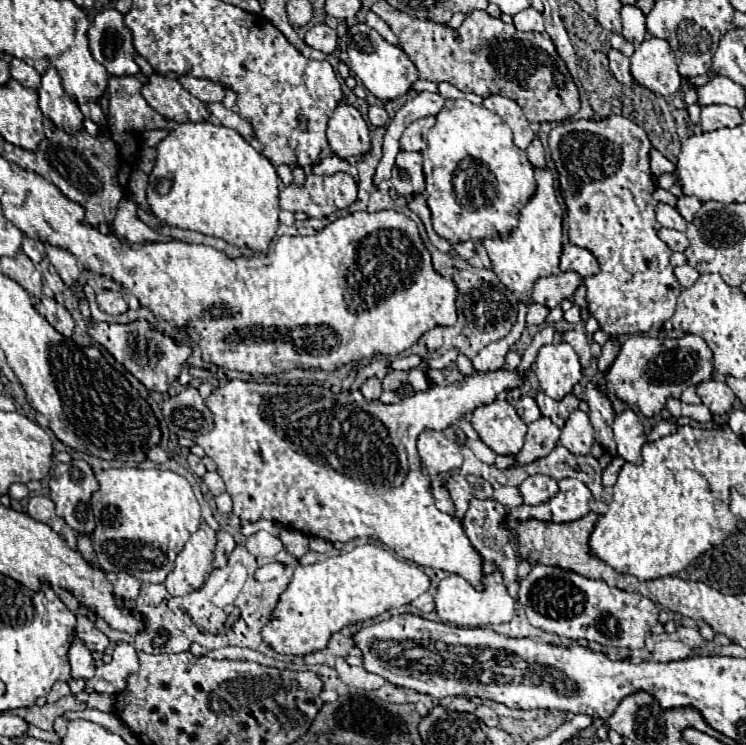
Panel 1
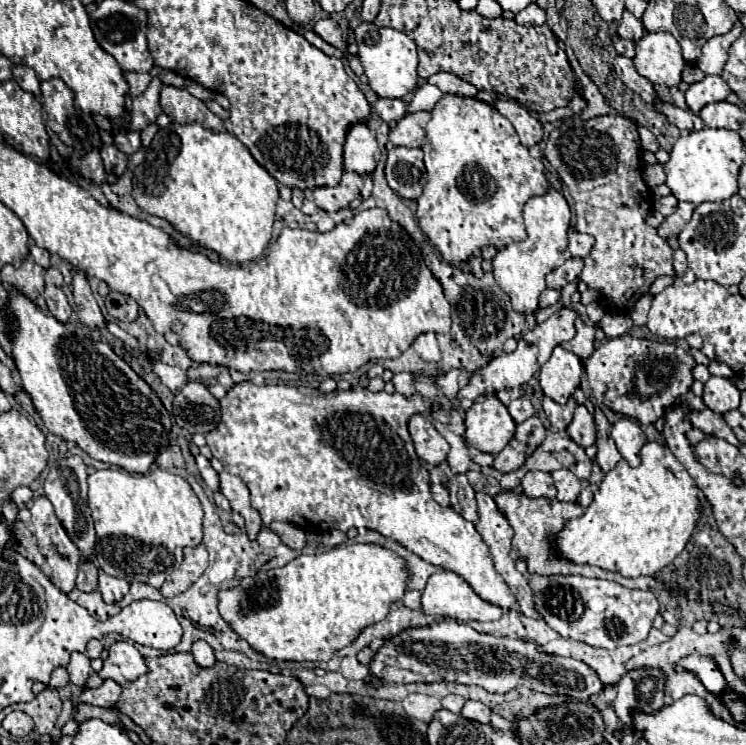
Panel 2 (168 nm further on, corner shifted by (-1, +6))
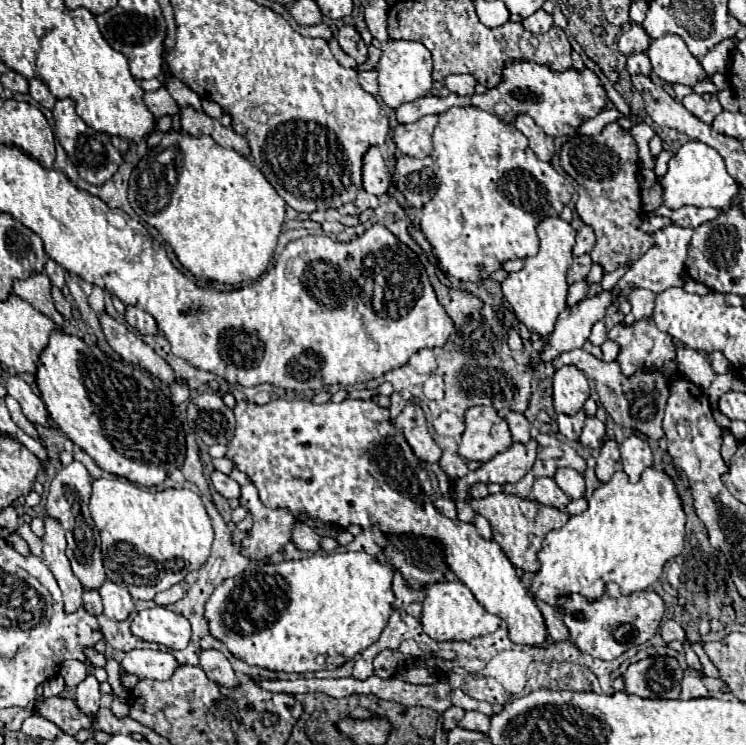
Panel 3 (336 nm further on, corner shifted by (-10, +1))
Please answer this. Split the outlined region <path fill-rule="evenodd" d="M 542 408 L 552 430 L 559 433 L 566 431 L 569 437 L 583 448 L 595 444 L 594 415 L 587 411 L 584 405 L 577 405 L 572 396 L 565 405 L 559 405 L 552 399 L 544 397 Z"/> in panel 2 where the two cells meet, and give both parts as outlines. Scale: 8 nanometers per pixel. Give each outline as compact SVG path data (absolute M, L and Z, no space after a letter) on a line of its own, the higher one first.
M572 396L565 405L559 405L559 403L555 403L555 401L548 397L544 397L542 402L542 408L546 419L550 423L550 428L559 431L559 433L567 430L568 425L573 420L573 414L577 407L576 400Z
M578 405L573 414L573 420L568 425L566 432L569 437L583 448L595 444L596 425L594 415L587 411L584 405Z

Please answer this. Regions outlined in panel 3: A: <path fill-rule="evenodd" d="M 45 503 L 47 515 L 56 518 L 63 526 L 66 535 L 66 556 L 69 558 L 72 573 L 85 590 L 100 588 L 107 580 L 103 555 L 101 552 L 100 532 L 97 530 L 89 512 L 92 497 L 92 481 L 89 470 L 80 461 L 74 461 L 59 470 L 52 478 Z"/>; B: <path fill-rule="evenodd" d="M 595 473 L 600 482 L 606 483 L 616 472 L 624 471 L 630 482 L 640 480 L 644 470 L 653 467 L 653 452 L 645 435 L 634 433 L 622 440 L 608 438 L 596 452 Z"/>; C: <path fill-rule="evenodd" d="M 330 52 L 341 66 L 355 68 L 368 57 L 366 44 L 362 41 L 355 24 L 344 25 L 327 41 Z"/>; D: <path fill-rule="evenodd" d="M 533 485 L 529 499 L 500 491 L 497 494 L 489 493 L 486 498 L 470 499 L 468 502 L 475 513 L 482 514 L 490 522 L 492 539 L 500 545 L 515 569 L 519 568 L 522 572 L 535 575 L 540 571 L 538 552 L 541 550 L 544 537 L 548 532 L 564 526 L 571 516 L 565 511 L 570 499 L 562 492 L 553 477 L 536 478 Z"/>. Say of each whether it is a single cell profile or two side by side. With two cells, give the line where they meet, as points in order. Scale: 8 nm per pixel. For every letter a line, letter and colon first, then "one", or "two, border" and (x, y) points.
A: one
B: two, border (620, 440), (618, 450), (623, 470)
C: two, border (333, 36), (339, 47), (358, 64)
D: two, border (530, 498), (547, 505), (564, 510)

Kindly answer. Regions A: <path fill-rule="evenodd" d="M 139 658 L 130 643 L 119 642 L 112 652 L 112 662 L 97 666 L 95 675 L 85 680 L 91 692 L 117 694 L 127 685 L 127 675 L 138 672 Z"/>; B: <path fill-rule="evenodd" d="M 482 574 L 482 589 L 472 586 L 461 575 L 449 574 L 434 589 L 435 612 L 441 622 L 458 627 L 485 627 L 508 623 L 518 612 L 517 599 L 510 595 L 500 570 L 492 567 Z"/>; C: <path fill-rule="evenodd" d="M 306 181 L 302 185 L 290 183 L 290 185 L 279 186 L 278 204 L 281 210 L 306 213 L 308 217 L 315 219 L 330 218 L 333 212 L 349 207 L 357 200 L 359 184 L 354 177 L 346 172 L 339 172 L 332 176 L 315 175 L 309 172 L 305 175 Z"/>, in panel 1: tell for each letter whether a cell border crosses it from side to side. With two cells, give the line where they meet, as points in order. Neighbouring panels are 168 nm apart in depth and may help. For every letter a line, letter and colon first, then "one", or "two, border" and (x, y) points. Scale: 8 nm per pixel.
A: one
B: one
C: one

